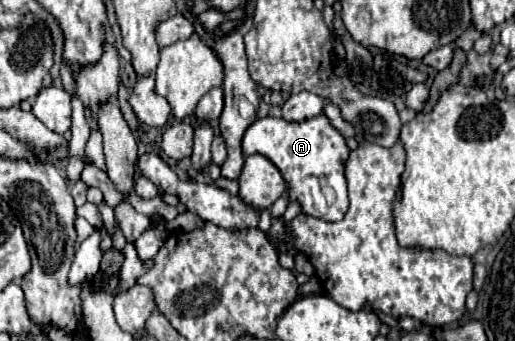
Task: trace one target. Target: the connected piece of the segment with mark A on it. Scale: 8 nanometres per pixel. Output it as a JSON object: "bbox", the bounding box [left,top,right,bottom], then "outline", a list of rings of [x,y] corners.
{"bbox":[243,114,349,222],"outline":[[[325,114],[305,122],[285,122],[275,116],[259,118],[243,136],[243,154],[261,154],[269,158],[287,182],[289,202],[299,202],[303,214],[327,222],[339,222],[345,216],[349,198],[343,172],[349,158],[349,148],[343,134],[337,134],[337,130],[329,126],[329,118],[325,118]]]}

